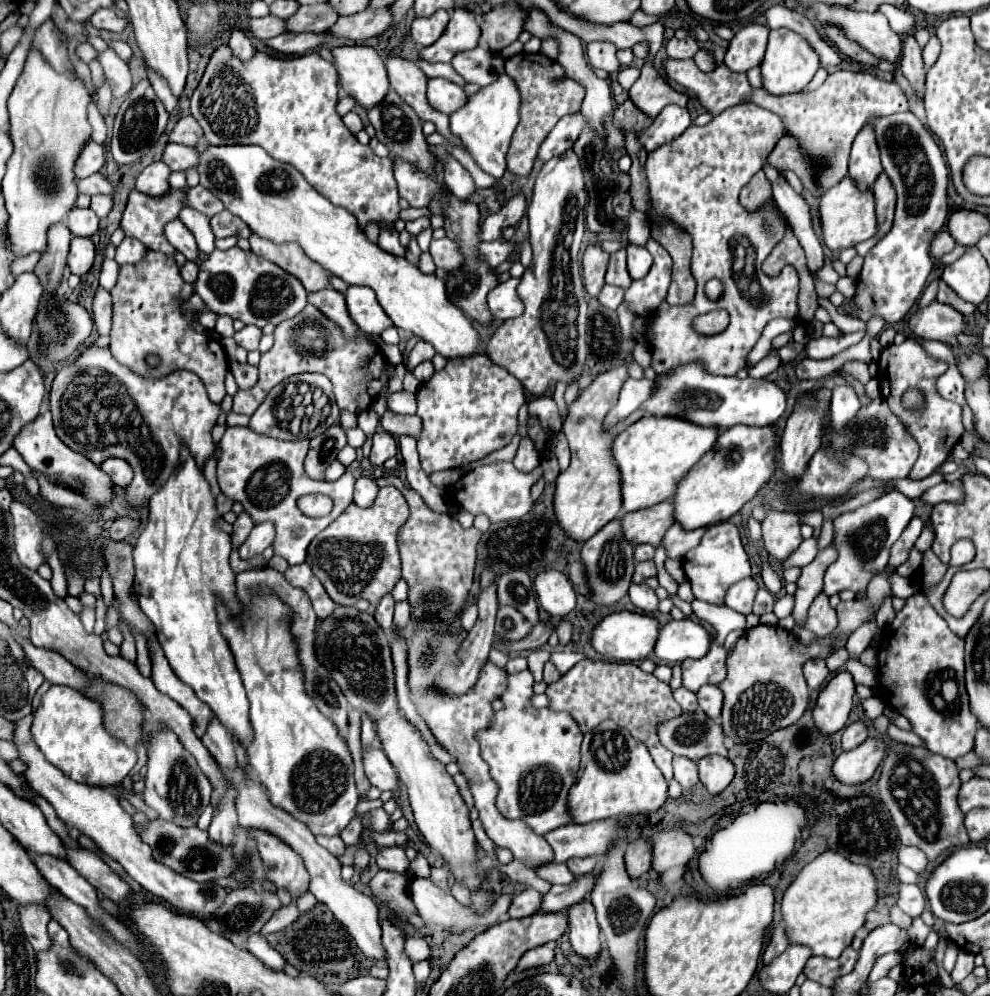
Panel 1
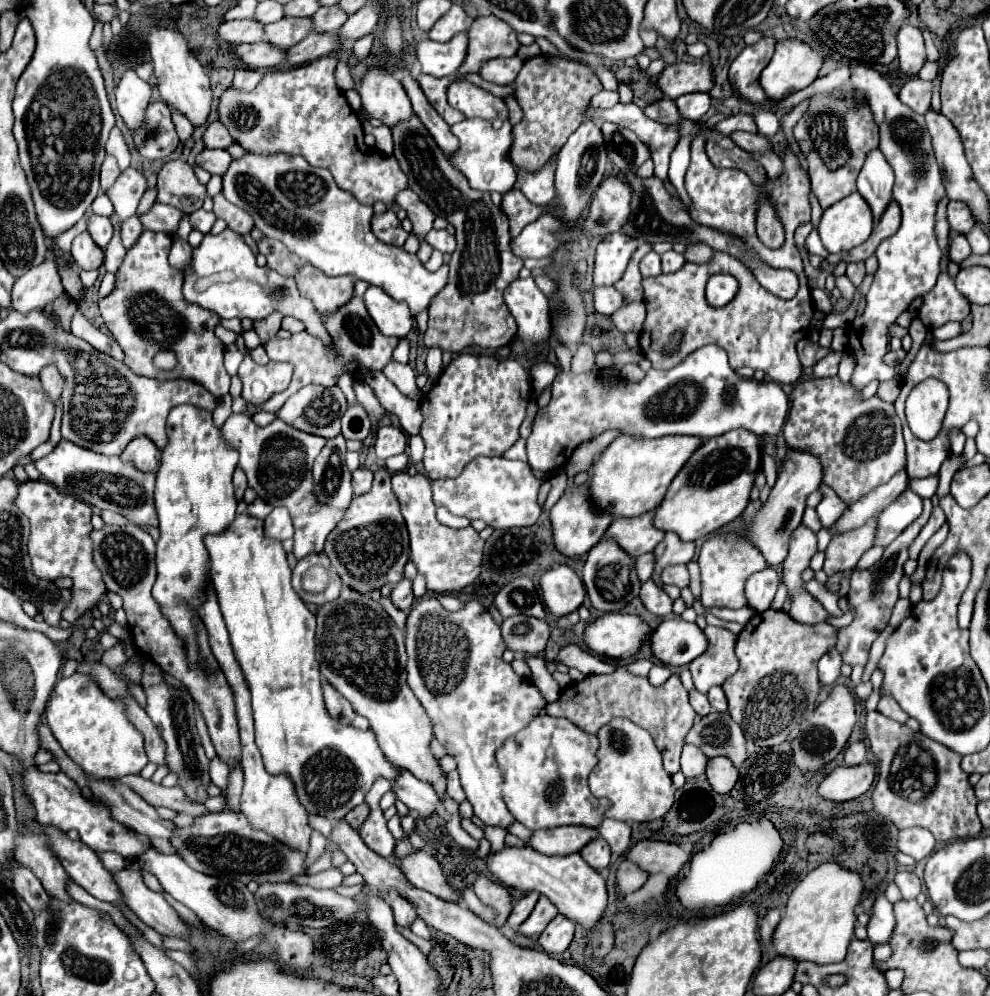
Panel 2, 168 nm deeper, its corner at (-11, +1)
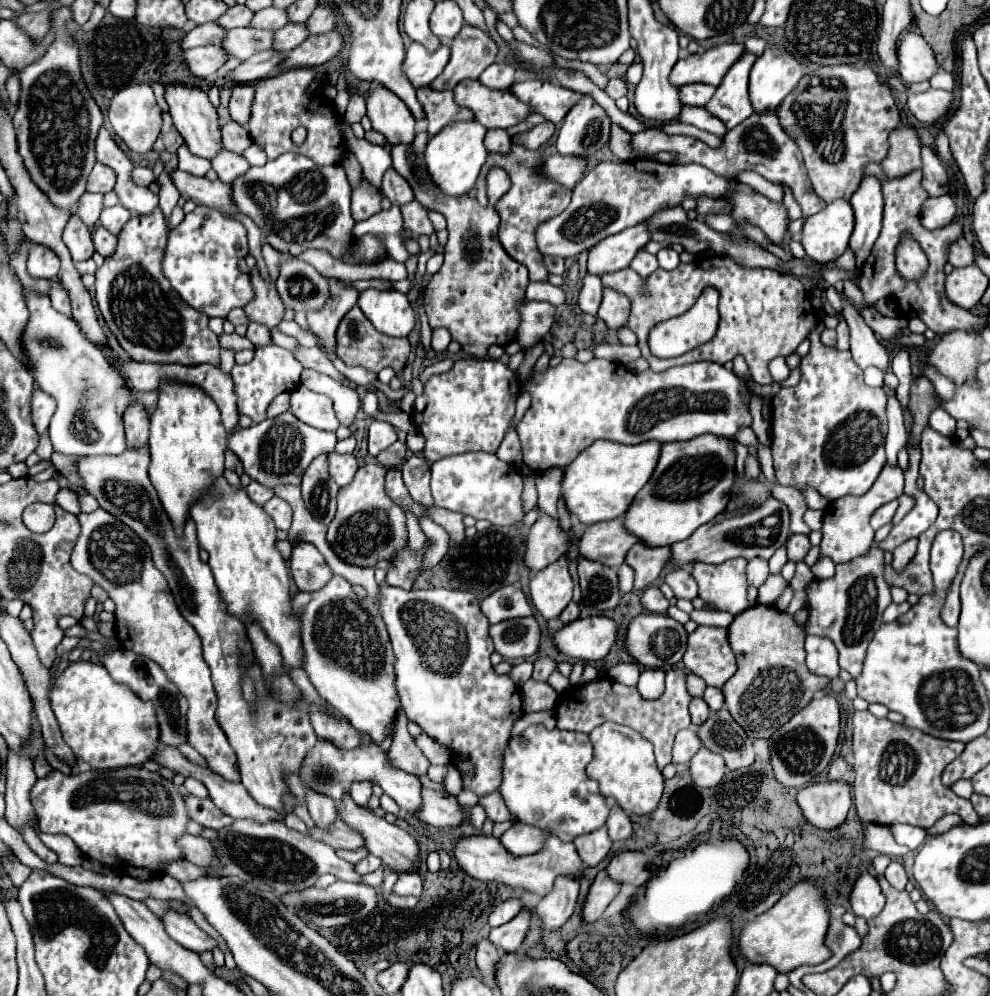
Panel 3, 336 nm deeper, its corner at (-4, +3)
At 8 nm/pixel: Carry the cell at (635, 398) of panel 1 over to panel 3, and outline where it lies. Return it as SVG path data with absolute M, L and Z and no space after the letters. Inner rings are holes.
M465 453L445 457L431 465L431 493L435 507L487 519L493 525L517 525L523 521L523 481L517 469L491 453Z

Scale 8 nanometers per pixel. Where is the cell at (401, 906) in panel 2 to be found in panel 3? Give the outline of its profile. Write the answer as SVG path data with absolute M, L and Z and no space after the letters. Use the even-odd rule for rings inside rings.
M409 873L409 875L399 875L395 887L393 887L393 893L399 895L399 897L419 897L421 895L421 887L423 887L423 881L421 881L421 875L419 873Z

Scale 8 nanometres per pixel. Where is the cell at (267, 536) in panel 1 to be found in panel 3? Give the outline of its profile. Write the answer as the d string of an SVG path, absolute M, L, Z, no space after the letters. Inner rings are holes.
M277 495L273 499L269 499L269 503L265 503L263 509L273 519L277 529L285 529L287 531L291 527L291 515L293 515L291 507L283 499L279 499Z

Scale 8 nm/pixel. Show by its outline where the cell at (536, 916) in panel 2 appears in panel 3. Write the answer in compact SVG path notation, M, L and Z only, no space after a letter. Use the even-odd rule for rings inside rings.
M523 909L517 917L513 917L509 923L497 927L497 929L491 929L489 933L489 941L499 949L499 951L505 951L505 953L513 953L513 951L519 951L525 937L527 937L527 931L529 931L529 925L531 925L531 911Z

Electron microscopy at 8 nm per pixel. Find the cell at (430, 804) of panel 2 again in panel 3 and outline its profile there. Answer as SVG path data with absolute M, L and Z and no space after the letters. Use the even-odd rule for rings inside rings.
M421 789L421 805L415 817L433 827L457 827L463 821L465 811L459 807L453 795L445 795L433 789Z

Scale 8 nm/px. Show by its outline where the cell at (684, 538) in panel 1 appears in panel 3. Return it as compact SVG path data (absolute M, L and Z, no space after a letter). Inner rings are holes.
M635 543L629 549L625 563L635 569L635 589L645 589L657 581L669 561L669 551L671 547L649 547L645 543Z

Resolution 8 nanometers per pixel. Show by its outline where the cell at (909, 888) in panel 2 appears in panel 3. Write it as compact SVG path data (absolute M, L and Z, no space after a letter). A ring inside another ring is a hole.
M891 861L887 871L885 871L885 879L895 887L895 889L905 889L909 877L905 873L905 867L899 861Z

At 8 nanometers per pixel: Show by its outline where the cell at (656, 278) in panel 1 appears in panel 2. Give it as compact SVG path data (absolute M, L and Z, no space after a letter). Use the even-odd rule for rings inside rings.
M668 251L662 255L662 273L674 273L684 265L684 257L676 251Z

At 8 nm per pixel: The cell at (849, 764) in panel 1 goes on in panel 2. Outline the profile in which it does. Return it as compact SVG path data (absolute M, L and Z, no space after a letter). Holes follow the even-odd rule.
M864 763L856 767L840 765L822 779L822 783L818 785L818 795L832 803L852 801L870 789L874 773L874 763Z

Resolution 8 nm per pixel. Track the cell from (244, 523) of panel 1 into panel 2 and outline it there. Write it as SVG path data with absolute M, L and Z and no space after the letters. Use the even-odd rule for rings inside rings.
M256 497L250 505L248 505L248 513L252 517L258 517L258 519L266 519L266 515L272 511L272 505L268 505L264 499Z

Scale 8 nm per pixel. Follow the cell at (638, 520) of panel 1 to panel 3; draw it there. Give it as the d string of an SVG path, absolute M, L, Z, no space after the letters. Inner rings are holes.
M617 517L589 525L579 539L579 553L587 559L599 559L609 567L619 567L637 541L639 539L625 529L623 517Z

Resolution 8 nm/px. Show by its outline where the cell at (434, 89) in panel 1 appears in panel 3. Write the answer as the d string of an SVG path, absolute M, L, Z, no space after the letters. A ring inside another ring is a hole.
M475 79L457 83L453 93L457 105L471 109L475 119L487 129L507 129L529 115L529 105L509 95L509 91L489 89Z

